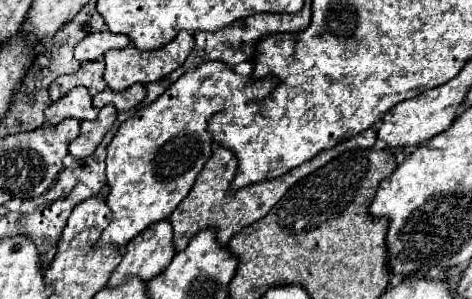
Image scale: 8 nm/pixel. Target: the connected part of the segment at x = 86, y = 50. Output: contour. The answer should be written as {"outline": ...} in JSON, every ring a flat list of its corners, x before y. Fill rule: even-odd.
{"outline":[[102,31,102,33,94,33,94,35,86,35,86,39,82,39,76,49,74,49,74,57,82,63,86,61,96,61,100,59,106,51,110,49,124,49,130,43,130,39,126,35,116,35,110,31]]}

